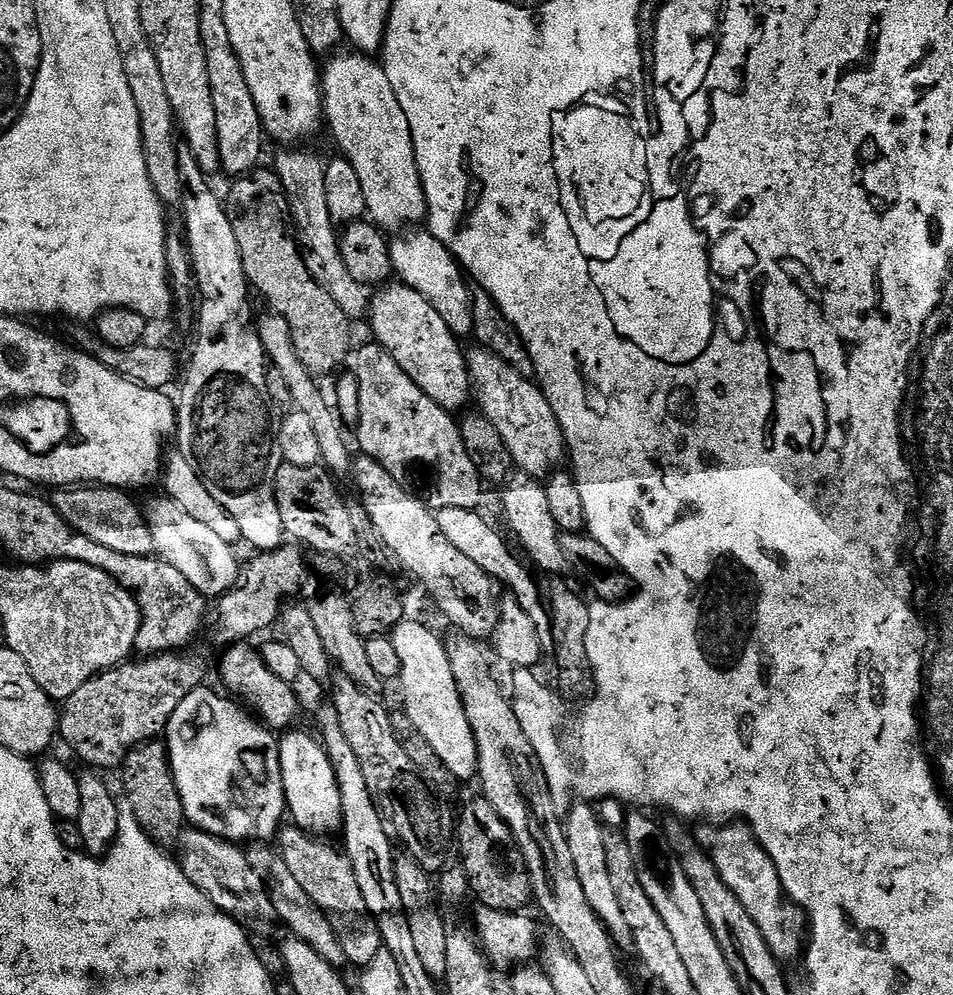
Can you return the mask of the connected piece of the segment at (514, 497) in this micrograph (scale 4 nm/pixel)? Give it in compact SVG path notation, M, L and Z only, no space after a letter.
M519 470L513 471L502 485L504 497L500 504L504 507L504 520L510 531L516 535L518 543L524 547L524 552L544 572L560 574L568 568L566 554L562 554L560 545L561 531L550 514L550 506L546 502L544 484L537 477Z

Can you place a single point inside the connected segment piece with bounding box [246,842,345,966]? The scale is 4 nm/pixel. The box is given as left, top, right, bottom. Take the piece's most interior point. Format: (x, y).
(304, 919)

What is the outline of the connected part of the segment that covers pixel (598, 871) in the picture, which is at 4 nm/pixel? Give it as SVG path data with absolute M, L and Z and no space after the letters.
M573 803L564 826L566 842L570 846L570 854L574 858L574 870L578 870L578 882L582 882L582 890L586 890L586 902L594 910L601 923L608 930L608 935L621 949L632 948L632 935L630 926L626 926L626 917L618 906L618 897L614 895L614 889L610 883L610 874L606 867L606 846L604 837L605 827L600 821L597 809L588 804Z

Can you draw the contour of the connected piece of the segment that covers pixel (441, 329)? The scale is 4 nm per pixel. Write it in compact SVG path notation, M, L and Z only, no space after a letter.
M384 286L380 292L371 297L370 300L370 321L372 320L371 339L385 348L410 374L410 378L438 406L442 406L447 412L459 413L459 408L464 408L473 399L472 379L468 373L468 358L462 351L460 352L461 341L442 322L438 310L418 294L418 290L405 288L403 286Z

